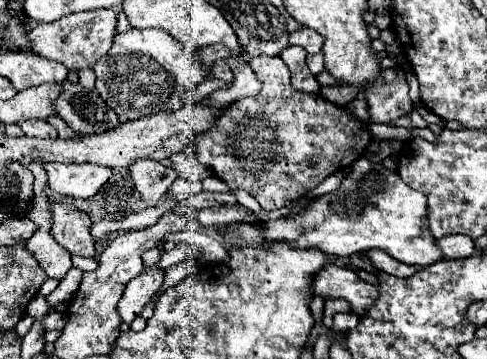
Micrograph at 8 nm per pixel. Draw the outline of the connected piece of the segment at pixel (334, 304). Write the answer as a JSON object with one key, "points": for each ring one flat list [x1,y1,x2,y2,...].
{"points":[[324,299,324,325,332,327,332,317,334,313,352,313,350,305,342,299]]}

